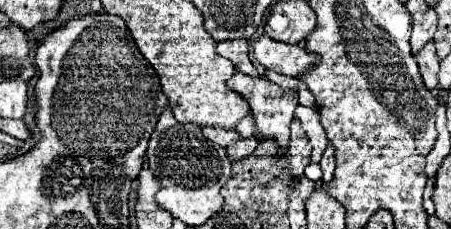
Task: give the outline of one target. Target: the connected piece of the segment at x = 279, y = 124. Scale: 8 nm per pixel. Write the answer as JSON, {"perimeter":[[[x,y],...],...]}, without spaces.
{"perimeter":[[[235,73],[229,81],[227,87],[231,91],[235,91],[237,95],[241,95],[249,107],[251,107],[251,115],[255,119],[255,137],[265,141],[265,139],[273,139],[277,141],[277,155],[283,155],[289,149],[289,137],[291,137],[291,121],[293,121],[293,111],[297,107],[297,93],[291,89],[283,89],[277,87],[271,81],[265,81],[265,77],[249,77],[245,73]]]}

